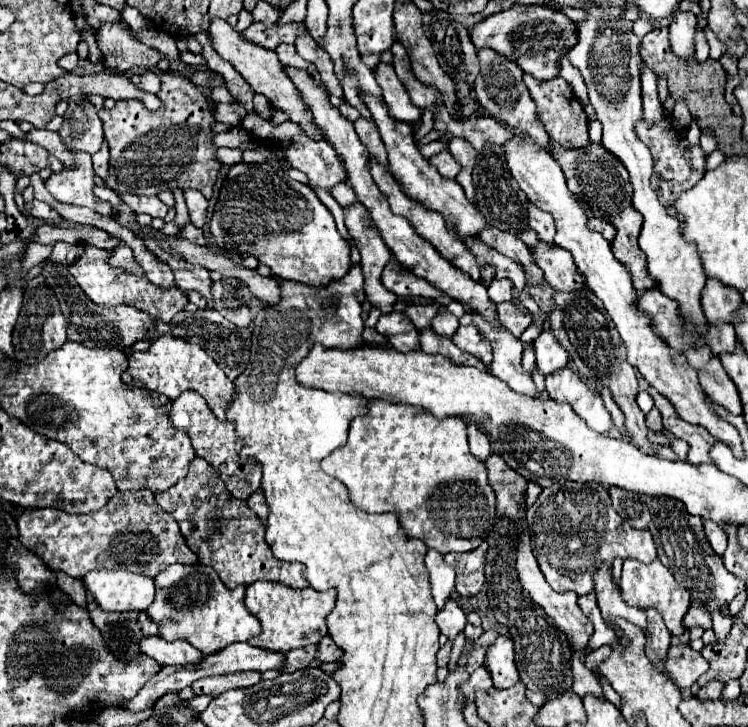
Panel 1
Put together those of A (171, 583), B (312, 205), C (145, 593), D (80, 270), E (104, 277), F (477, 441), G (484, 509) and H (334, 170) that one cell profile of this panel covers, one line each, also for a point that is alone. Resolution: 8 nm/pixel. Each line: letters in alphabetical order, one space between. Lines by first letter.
A
B
C
D E
F
G
H

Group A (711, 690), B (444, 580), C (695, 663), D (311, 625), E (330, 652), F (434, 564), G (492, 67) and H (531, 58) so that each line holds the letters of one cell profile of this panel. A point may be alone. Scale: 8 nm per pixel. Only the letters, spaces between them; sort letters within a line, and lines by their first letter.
A
B F
C
D
E
G
H

